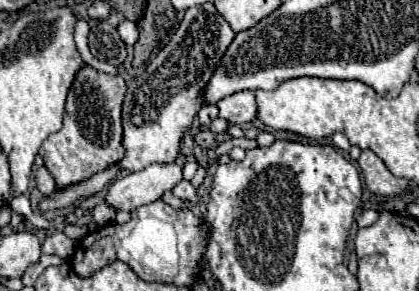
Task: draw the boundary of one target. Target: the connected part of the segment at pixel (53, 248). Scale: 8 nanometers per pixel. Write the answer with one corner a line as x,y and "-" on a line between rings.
59,231
59,233
55,233
43,241
41,251
47,255
57,255
61,259
69,259
75,253
75,247
77,247
77,243

